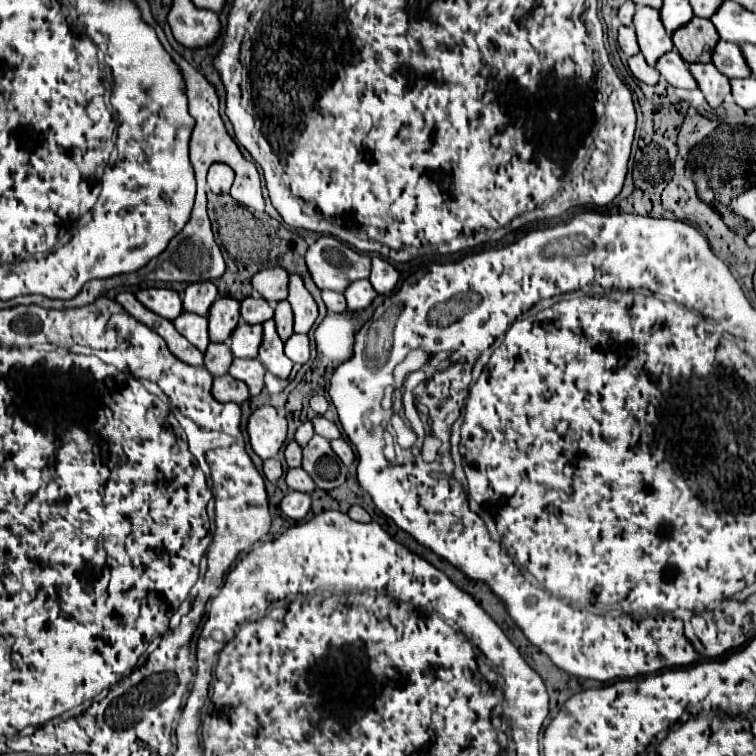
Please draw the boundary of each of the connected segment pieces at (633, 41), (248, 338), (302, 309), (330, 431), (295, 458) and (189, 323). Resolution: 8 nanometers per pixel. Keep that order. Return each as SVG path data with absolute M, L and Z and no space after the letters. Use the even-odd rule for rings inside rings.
M619 26L617 42L619 42L621 50L623 50L627 56L635 56L635 54L639 54L639 44L637 44L637 36L635 36L635 30L633 30L633 28Z
M239 324L231 334L231 352L235 358L257 358L257 350L261 346L263 328L261 324L249 326Z
M297 274L289 276L289 296L287 302L293 308L295 316L295 332L297 334L307 334L317 318L317 304L303 286L303 280Z
M315 416L311 422L313 422L313 428L315 428L315 434L319 434L319 436L323 436L323 438L327 438L327 440L341 438L339 428L337 428L331 420L327 420L327 418L323 418L323 416Z
M289 442L285 448L285 460L289 468L301 466L301 446L297 442Z
M181 312L181 316L177 316L177 320L173 324L193 346L197 346L201 352L207 350L207 346L209 346L207 318L189 314L189 312Z

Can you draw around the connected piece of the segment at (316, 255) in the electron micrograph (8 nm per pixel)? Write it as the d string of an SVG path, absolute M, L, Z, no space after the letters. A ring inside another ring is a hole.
M319 236L305 252L305 262L319 290L345 292L347 284L369 278L371 256L355 252L333 236Z

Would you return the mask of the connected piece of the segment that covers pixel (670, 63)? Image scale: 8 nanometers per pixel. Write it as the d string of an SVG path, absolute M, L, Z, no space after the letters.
M673 48L671 52L667 52L665 56L659 58L659 62L655 64L655 68L659 66L659 74L673 86L673 88L687 88L693 90L697 88L693 76L689 74L687 64L683 62L683 58L679 56L679 52Z

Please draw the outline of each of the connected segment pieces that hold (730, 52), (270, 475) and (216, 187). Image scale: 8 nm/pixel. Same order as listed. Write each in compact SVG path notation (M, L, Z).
M721 40L711 56L711 62L715 64L715 68L721 70L721 74L725 74L727 78L749 78L749 66L739 50L737 44L725 42Z
M275 458L265 460L265 462L263 462L263 474L265 474L267 480L277 482L277 480L281 478L281 474L283 474L283 470L281 470L281 462L275 460Z
M215 162L209 168L207 184L209 184L209 188L215 194L227 194L229 188L231 188L231 184L233 184L233 170L227 164L223 164L223 162Z

